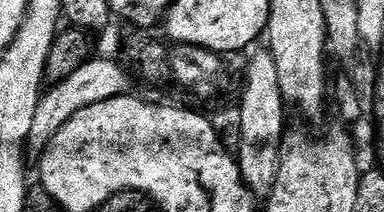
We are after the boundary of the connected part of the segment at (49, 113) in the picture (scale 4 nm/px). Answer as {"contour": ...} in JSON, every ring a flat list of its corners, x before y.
{"contour":[[93,58,85,62,85,66,73,70,73,74,65,78,65,82,50,85,40,95,37,114,33,114,33,130,29,130,25,141,30,151,32,148,35,154,43,153,49,142,53,142,57,130,61,130,61,126,65,126,65,122,69,122,69,118,77,114,77,110,85,110,85,106,93,106,97,102,109,102,109,98,126,96,132,91,132,73,118,59,115,59,116,61,99,59]]}

